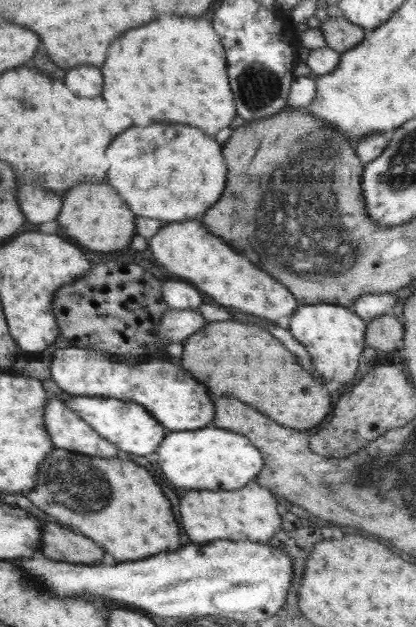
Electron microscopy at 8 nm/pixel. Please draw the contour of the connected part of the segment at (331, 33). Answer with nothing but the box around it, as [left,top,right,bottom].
[319,16,366,54]

